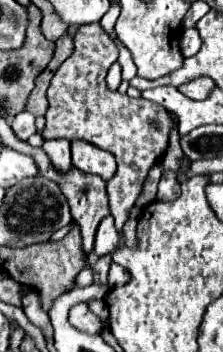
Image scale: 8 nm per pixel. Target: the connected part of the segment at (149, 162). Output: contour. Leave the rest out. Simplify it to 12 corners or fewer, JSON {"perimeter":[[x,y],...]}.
{"perimeter":[[80,26],[48,88],[44,140],[86,140],[116,156],[110,210],[122,226],[174,120],[108,90],[118,48]]}

